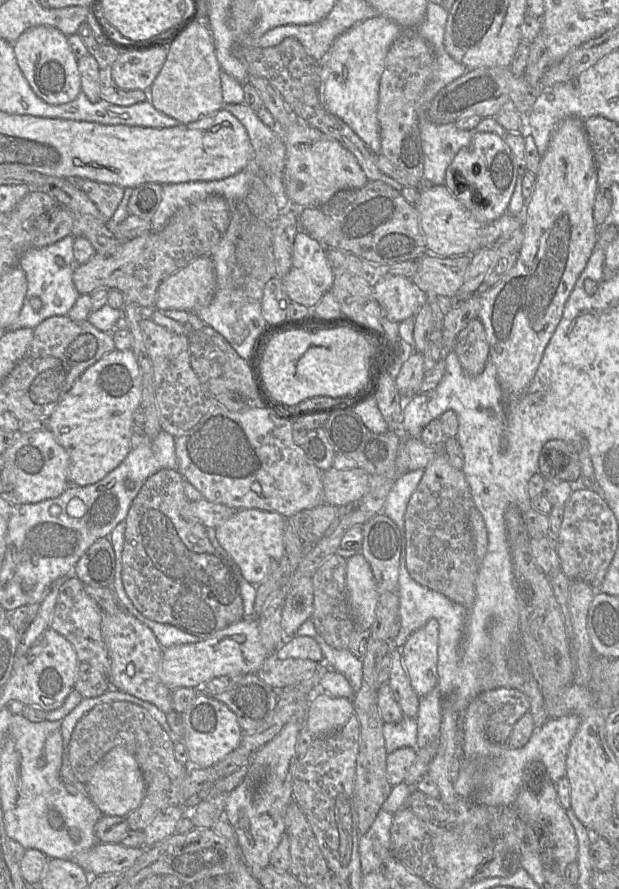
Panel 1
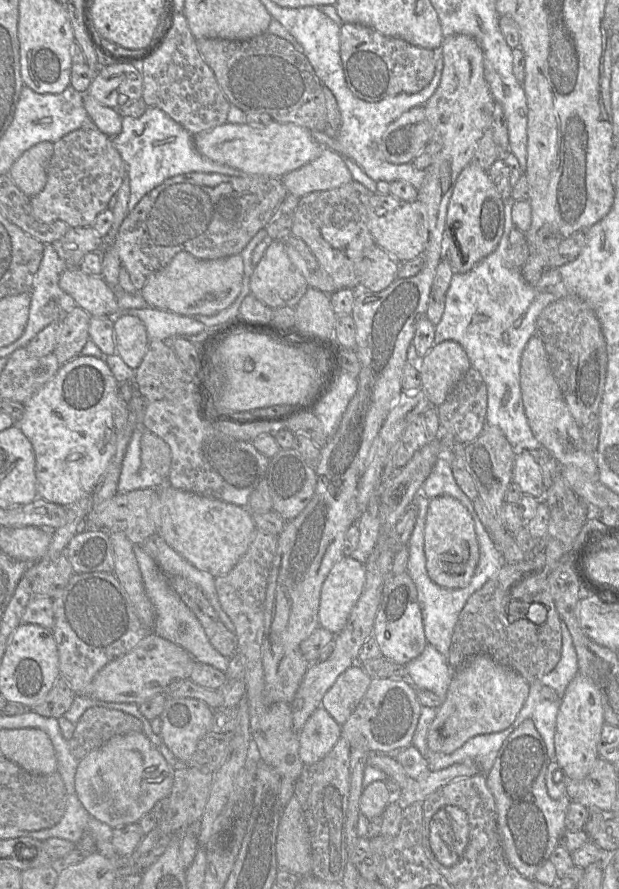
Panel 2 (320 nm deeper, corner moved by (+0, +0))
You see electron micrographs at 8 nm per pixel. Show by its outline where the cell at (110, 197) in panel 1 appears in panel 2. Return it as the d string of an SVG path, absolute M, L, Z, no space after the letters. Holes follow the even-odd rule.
M98 128L74 130L53 143L53 154L47 167L46 184L38 194L30 198L33 216L43 223L62 220L70 227L91 226L98 214L108 208L111 197L118 191L126 175L125 162L109 136Z

